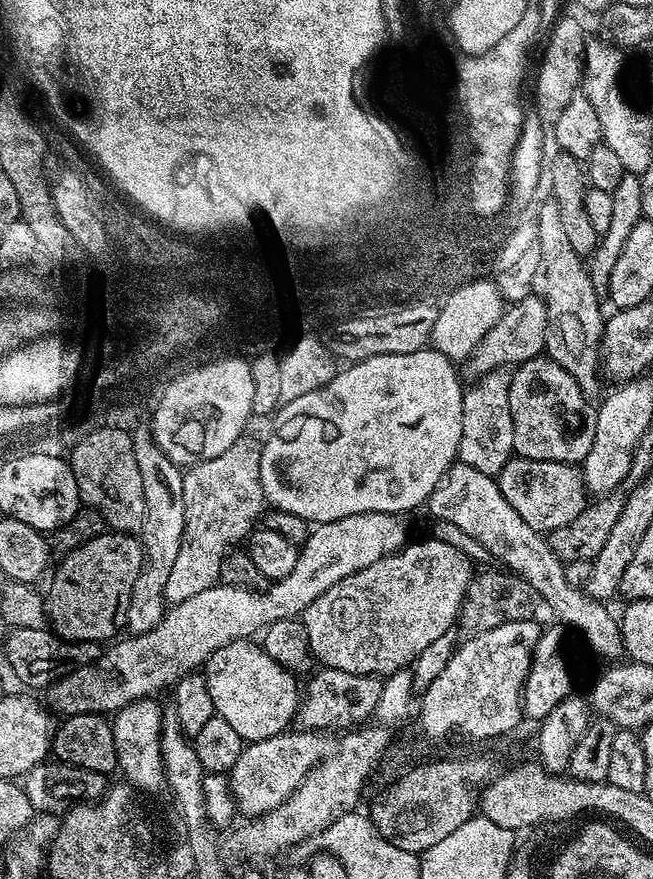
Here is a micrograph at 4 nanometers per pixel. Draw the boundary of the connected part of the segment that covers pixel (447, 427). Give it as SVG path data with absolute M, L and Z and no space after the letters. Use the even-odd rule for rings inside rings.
M432 346L419 348L417 352L407 352L406 354L378 354L377 356L367 356L365 360L358 360L347 365L345 370L337 371L332 380L322 385L322 434L318 432L318 424L308 426L308 432L304 436L302 430L296 428L298 434L292 434L294 428L290 428L290 418L284 418L282 422L286 424L288 420L288 430L282 432L278 438L272 438L268 444L266 456L260 459L260 481L264 491L264 499L273 509L289 512L297 515L313 525L325 524L338 518L346 518L350 514L362 514L363 512L387 512L389 508L395 508L398 514L407 514L411 508L416 508L427 501L428 496L438 486L440 479L446 474L449 467L457 463L461 436L462 436L462 410L464 409L464 386L461 386L456 370L457 365L448 360L446 354L437 352ZM282 456L288 456L288 466L268 466L272 464L270 460L284 460Z

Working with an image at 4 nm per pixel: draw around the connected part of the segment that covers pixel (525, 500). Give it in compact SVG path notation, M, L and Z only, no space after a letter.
M513 455L495 479L503 497L510 502L519 517L541 534L550 534L554 529L574 522L578 512L588 503L584 476L575 464Z

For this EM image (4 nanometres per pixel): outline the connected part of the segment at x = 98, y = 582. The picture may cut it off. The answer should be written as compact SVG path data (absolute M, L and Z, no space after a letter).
M87 506L81 507L72 521L59 529L59 536L62 543L77 548L57 566L52 585L46 591L44 615L47 623L65 642L111 641L117 635L116 628L123 629L127 625L126 610L140 573L144 547L135 535L106 531L103 518Z

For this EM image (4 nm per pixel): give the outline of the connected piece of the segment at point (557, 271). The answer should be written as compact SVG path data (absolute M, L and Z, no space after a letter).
M559 237L541 239L540 244L540 260L531 271L531 291L543 297L546 306L546 355L551 360L556 360L562 370L572 375L585 396L595 397L595 392L600 388L602 341L606 319L605 313L600 313L601 297L591 284L582 258L569 248L564 248Z

